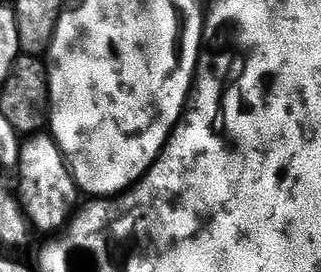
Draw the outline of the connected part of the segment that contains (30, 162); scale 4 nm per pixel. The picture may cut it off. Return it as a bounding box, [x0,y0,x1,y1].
[16,136,79,235]

